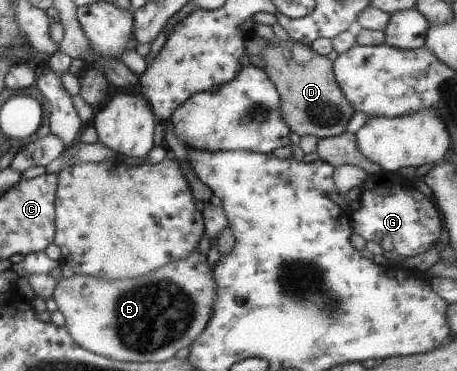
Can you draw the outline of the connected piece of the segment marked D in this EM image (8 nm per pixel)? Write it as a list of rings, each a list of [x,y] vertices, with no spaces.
[[[275,37],[272,41],[267,40],[267,46],[261,54],[264,60],[263,71],[279,93],[279,105],[285,123],[299,136],[311,134],[321,139],[345,133],[355,109],[338,85],[333,70],[334,62],[327,56],[313,52],[308,62],[297,64],[293,53],[287,50],[293,42],[290,37],[287,40]]]

